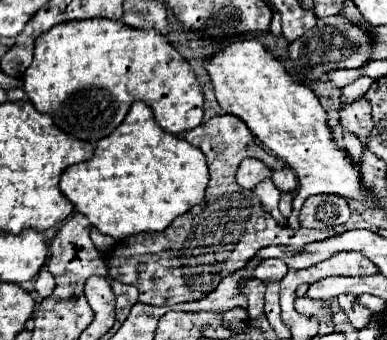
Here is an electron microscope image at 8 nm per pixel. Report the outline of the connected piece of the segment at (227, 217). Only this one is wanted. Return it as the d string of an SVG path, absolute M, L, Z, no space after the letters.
M214 116L208 122L186 132L186 142L200 148L206 154L210 168L210 182L206 188L206 196L200 204L192 206L184 216L174 220L168 228L180 228L180 248L186 250L186 262L192 266L202 264L226 264L226 274L232 270L240 270L252 254L270 244L288 244L288 246L304 246L314 240L325 240L347 231L344 225L334 226L329 230L310 228L280 228L276 220L262 208L258 196L252 190L244 190L236 182L236 170L244 158L268 158L268 168L272 168L274 186L280 192L292 192L296 188L296 176L286 166L286 162L278 160L270 152L266 152L248 126L236 116Z

